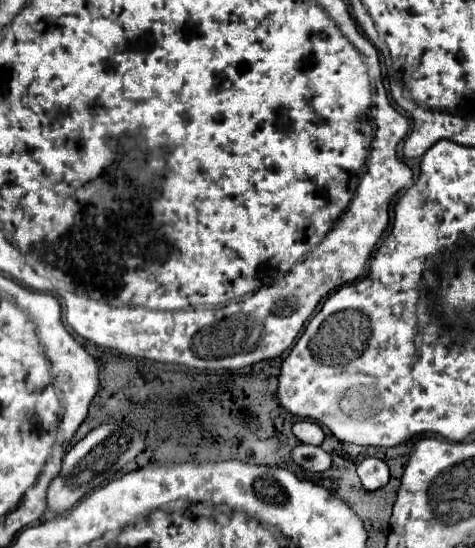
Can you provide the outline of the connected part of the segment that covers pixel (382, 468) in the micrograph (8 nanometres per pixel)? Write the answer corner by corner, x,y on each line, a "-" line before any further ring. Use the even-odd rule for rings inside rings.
364,458
358,464
358,476
366,490
378,490
378,488
386,486
390,480
388,466
380,458

